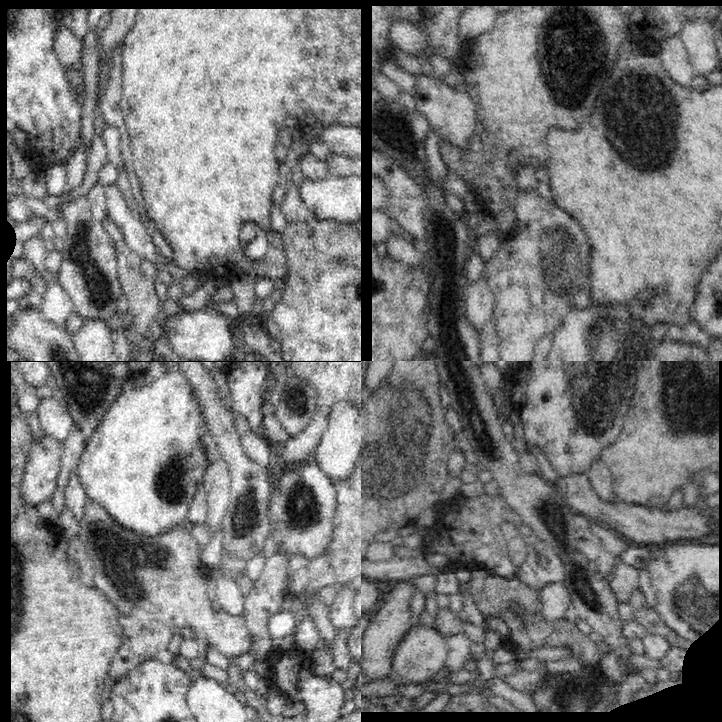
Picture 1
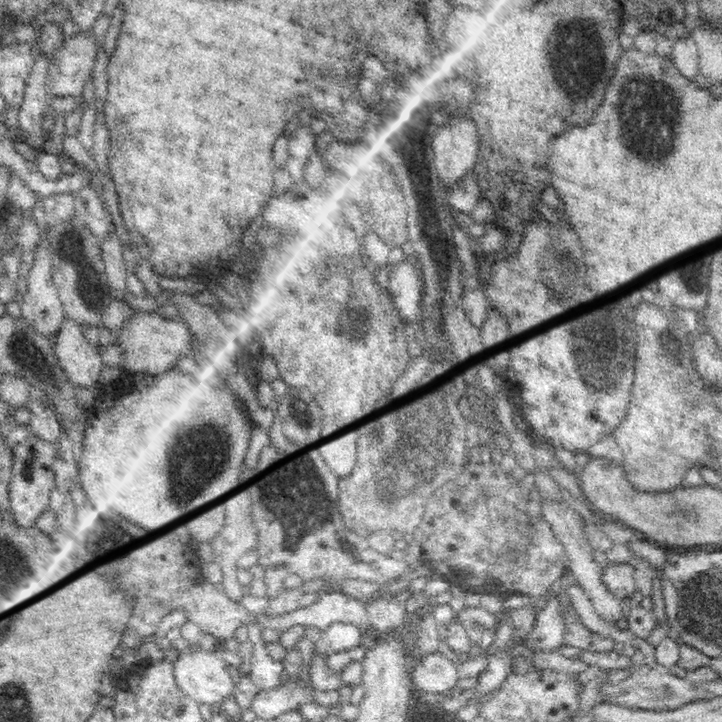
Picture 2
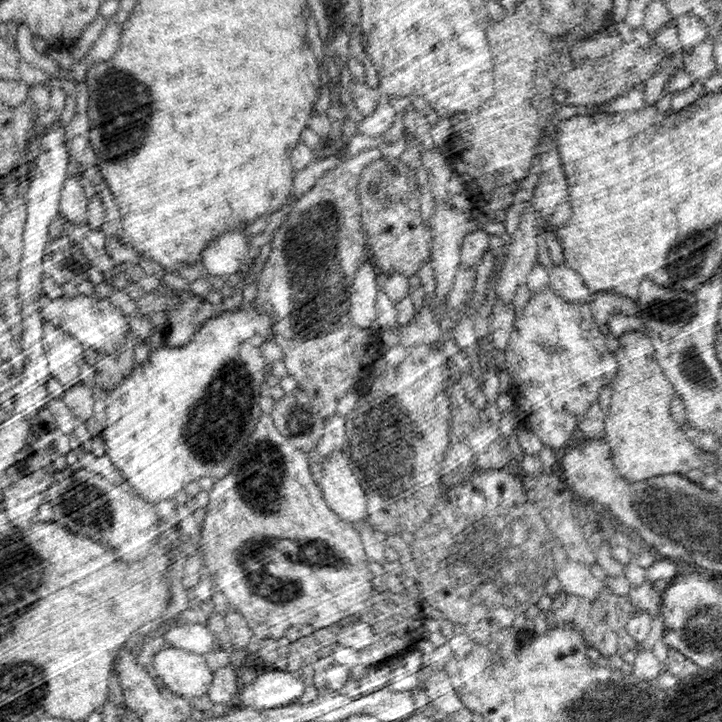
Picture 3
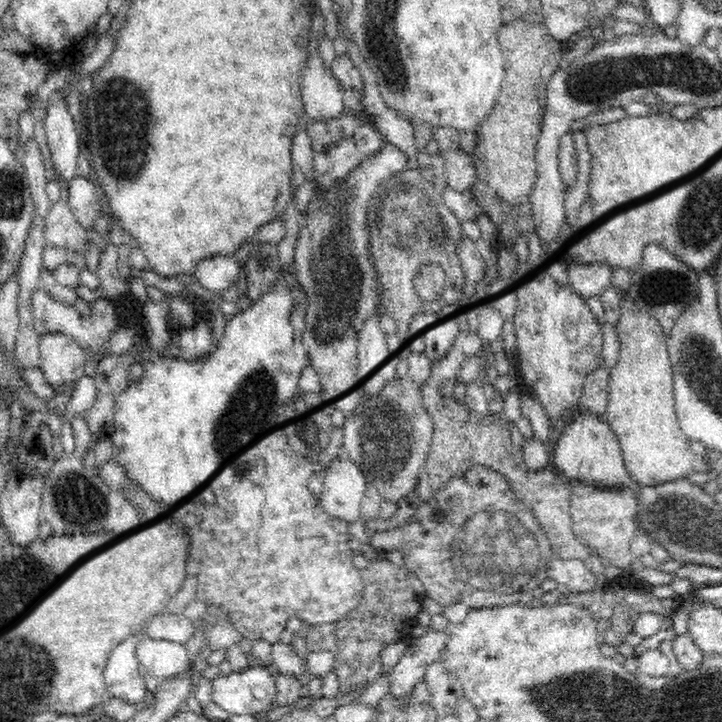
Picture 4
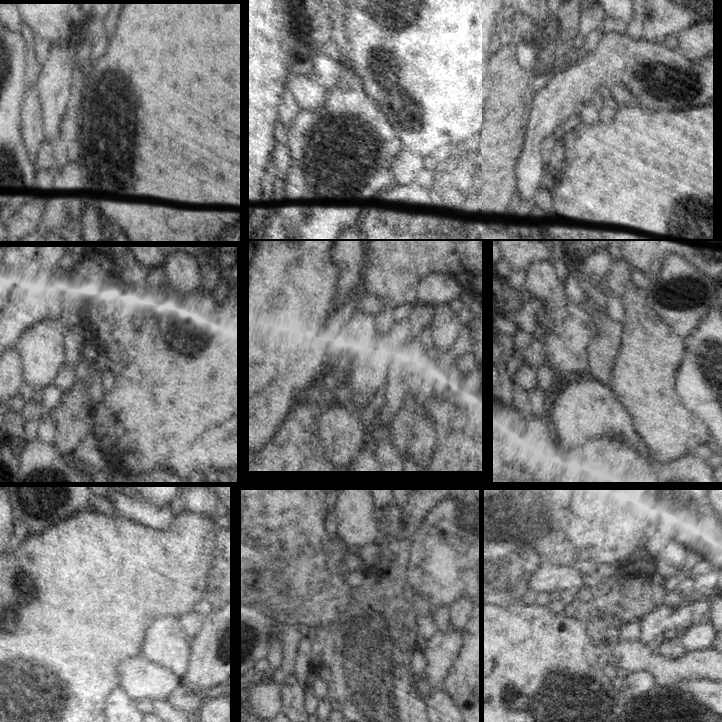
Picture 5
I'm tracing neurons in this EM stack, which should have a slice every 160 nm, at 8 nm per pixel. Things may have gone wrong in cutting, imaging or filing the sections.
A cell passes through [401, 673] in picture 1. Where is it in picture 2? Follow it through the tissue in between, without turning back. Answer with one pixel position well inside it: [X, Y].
[435, 674]

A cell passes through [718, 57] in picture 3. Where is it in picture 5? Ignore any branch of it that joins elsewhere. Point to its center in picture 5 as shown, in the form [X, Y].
[698, 41]

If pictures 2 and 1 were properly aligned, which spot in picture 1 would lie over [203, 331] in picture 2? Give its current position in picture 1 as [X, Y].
[216, 328]

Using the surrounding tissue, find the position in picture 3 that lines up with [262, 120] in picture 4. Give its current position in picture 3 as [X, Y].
[264, 122]

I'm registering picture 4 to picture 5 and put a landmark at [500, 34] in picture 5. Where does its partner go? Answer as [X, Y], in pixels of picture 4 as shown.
[511, 10]

